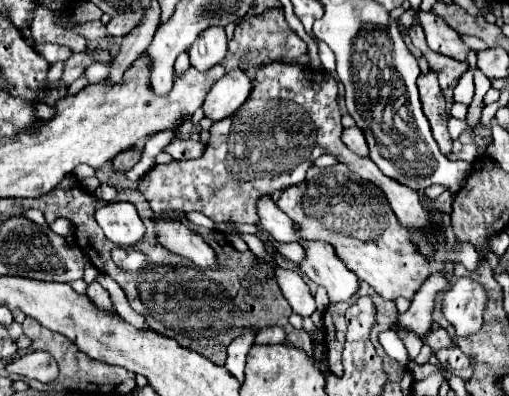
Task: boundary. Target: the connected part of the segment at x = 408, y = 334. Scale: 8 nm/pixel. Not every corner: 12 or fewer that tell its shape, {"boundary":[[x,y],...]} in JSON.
{"boundary":[[399,322],[393,330],[403,340],[409,358],[415,360],[421,350],[421,340]]}

